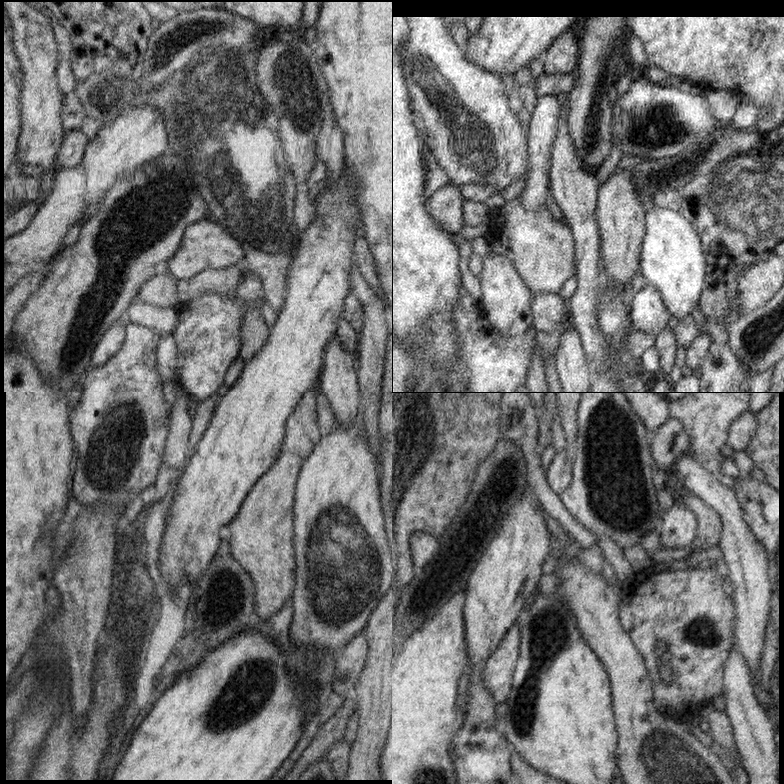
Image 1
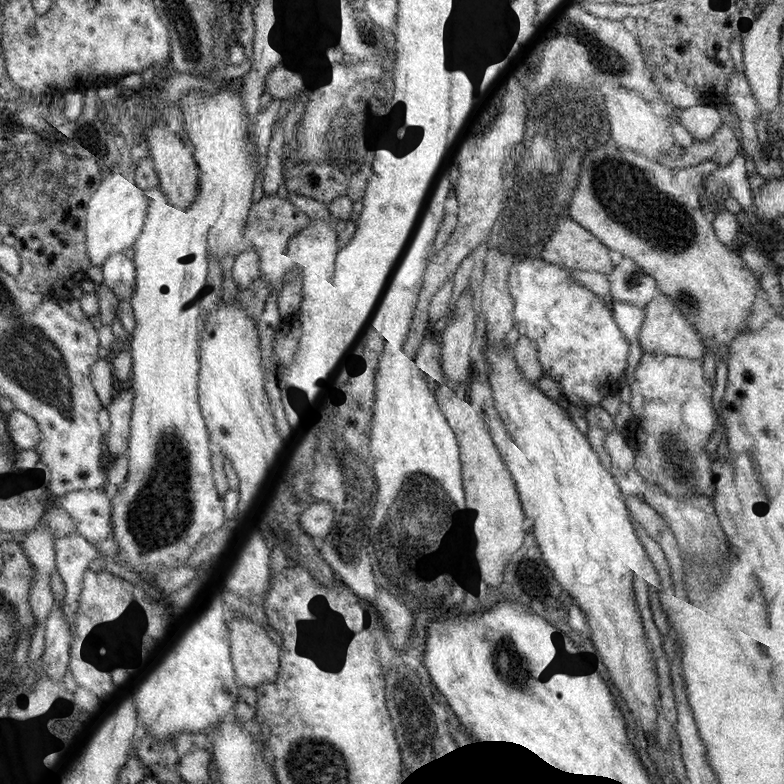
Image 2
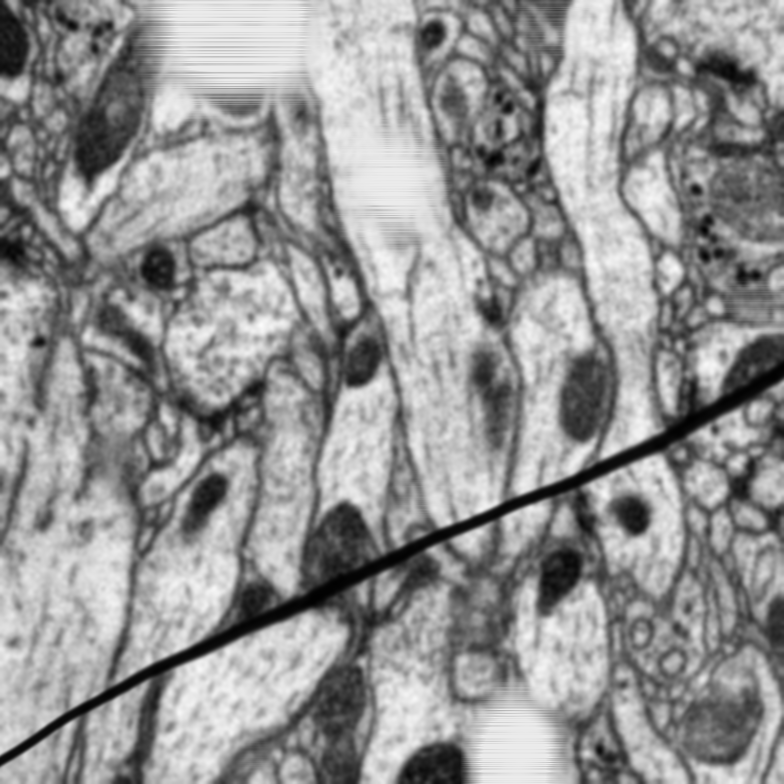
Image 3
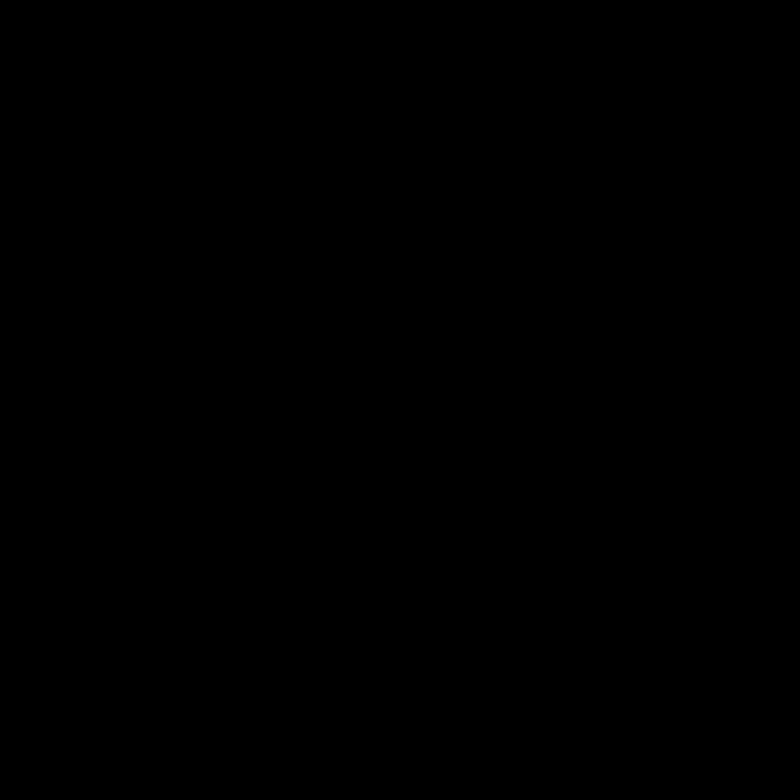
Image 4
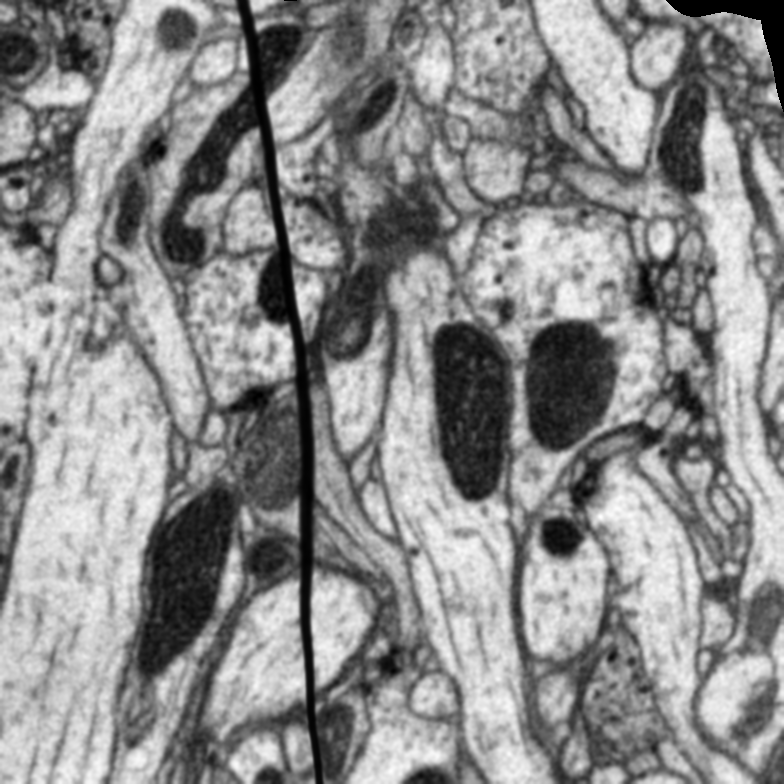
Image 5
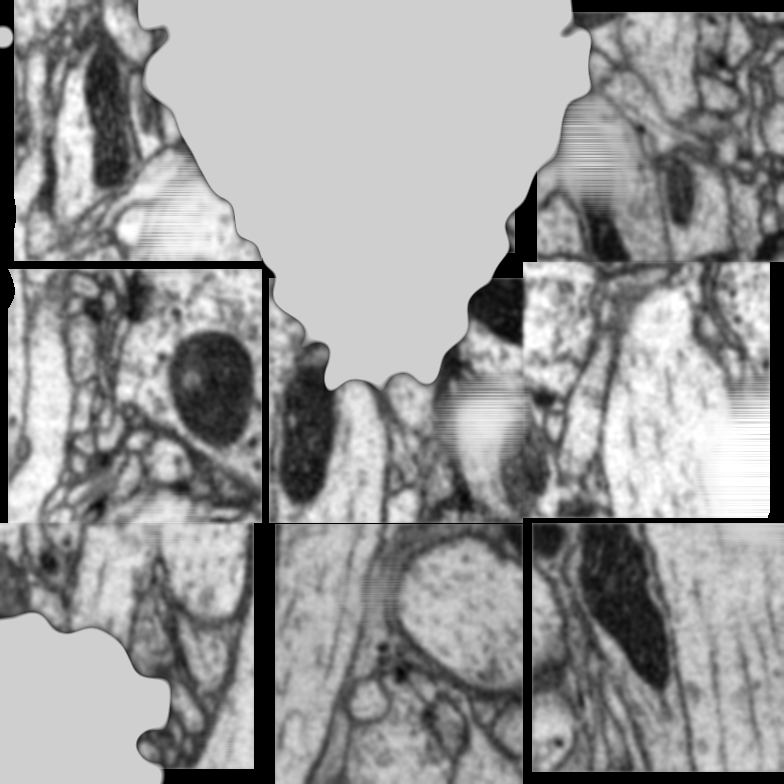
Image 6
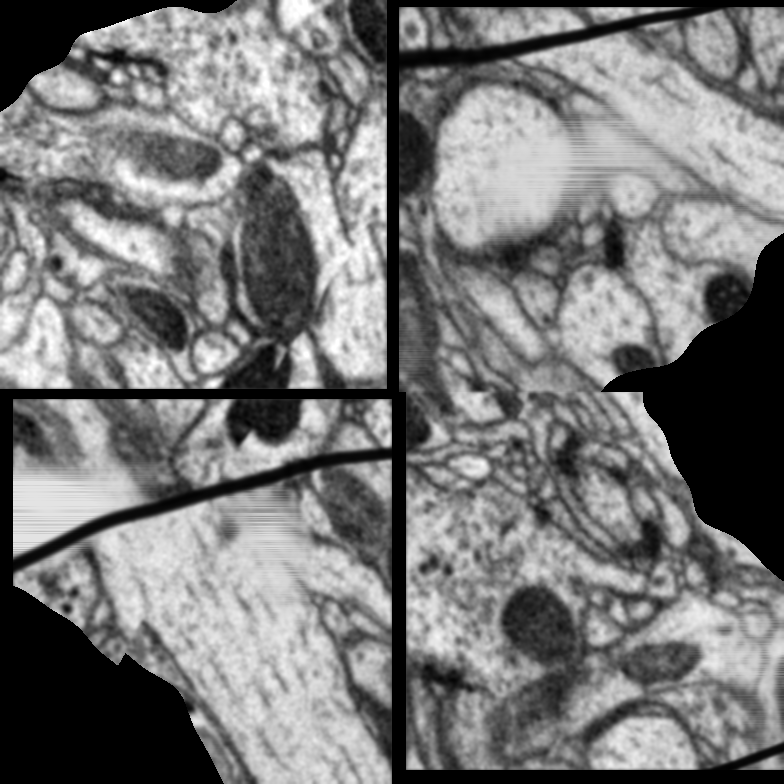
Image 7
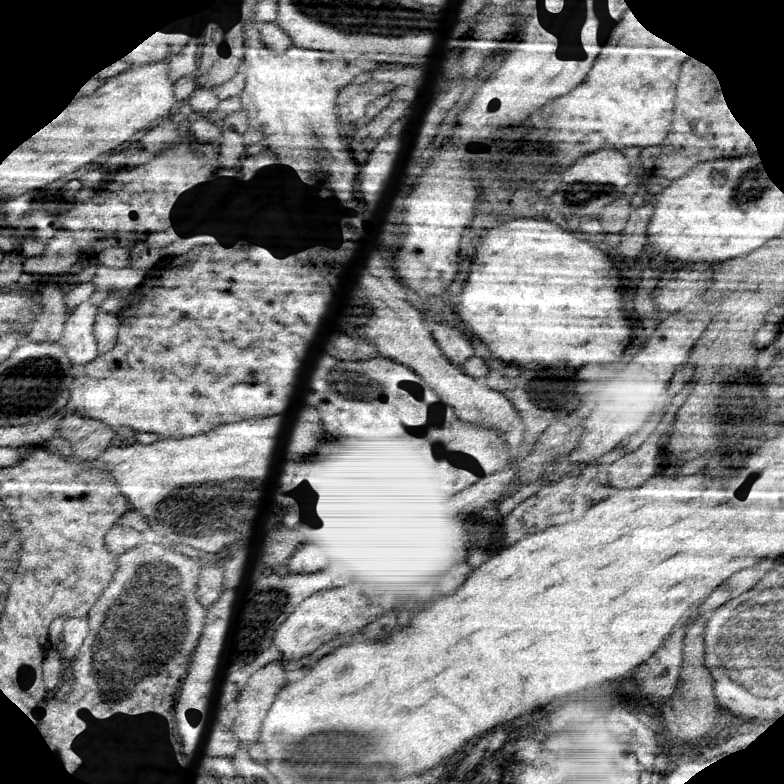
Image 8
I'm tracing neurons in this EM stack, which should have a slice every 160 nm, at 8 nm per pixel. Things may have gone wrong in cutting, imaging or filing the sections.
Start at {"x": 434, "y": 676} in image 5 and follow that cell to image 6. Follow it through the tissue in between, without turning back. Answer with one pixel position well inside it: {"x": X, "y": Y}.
{"x": 367, "y": 701}

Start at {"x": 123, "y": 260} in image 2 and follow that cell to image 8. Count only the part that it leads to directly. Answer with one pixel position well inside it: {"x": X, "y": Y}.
{"x": 79, "y": 341}

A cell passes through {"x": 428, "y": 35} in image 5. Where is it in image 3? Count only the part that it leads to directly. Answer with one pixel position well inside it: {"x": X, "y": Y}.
{"x": 459, "y": 96}

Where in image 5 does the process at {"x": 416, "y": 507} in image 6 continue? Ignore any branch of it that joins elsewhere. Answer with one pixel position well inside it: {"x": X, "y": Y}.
{"x": 374, "y": 500}

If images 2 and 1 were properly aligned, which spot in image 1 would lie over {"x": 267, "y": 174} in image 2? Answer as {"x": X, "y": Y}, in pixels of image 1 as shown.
{"x": 541, "y": 173}

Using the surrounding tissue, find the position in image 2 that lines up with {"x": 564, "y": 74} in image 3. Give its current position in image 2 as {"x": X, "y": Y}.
{"x": 245, "y": 87}

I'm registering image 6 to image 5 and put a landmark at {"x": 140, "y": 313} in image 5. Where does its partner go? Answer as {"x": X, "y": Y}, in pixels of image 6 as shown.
{"x": 642, "y": 309}

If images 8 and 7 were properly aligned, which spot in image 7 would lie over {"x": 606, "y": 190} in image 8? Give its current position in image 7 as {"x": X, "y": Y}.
{"x": 608, "y": 208}

